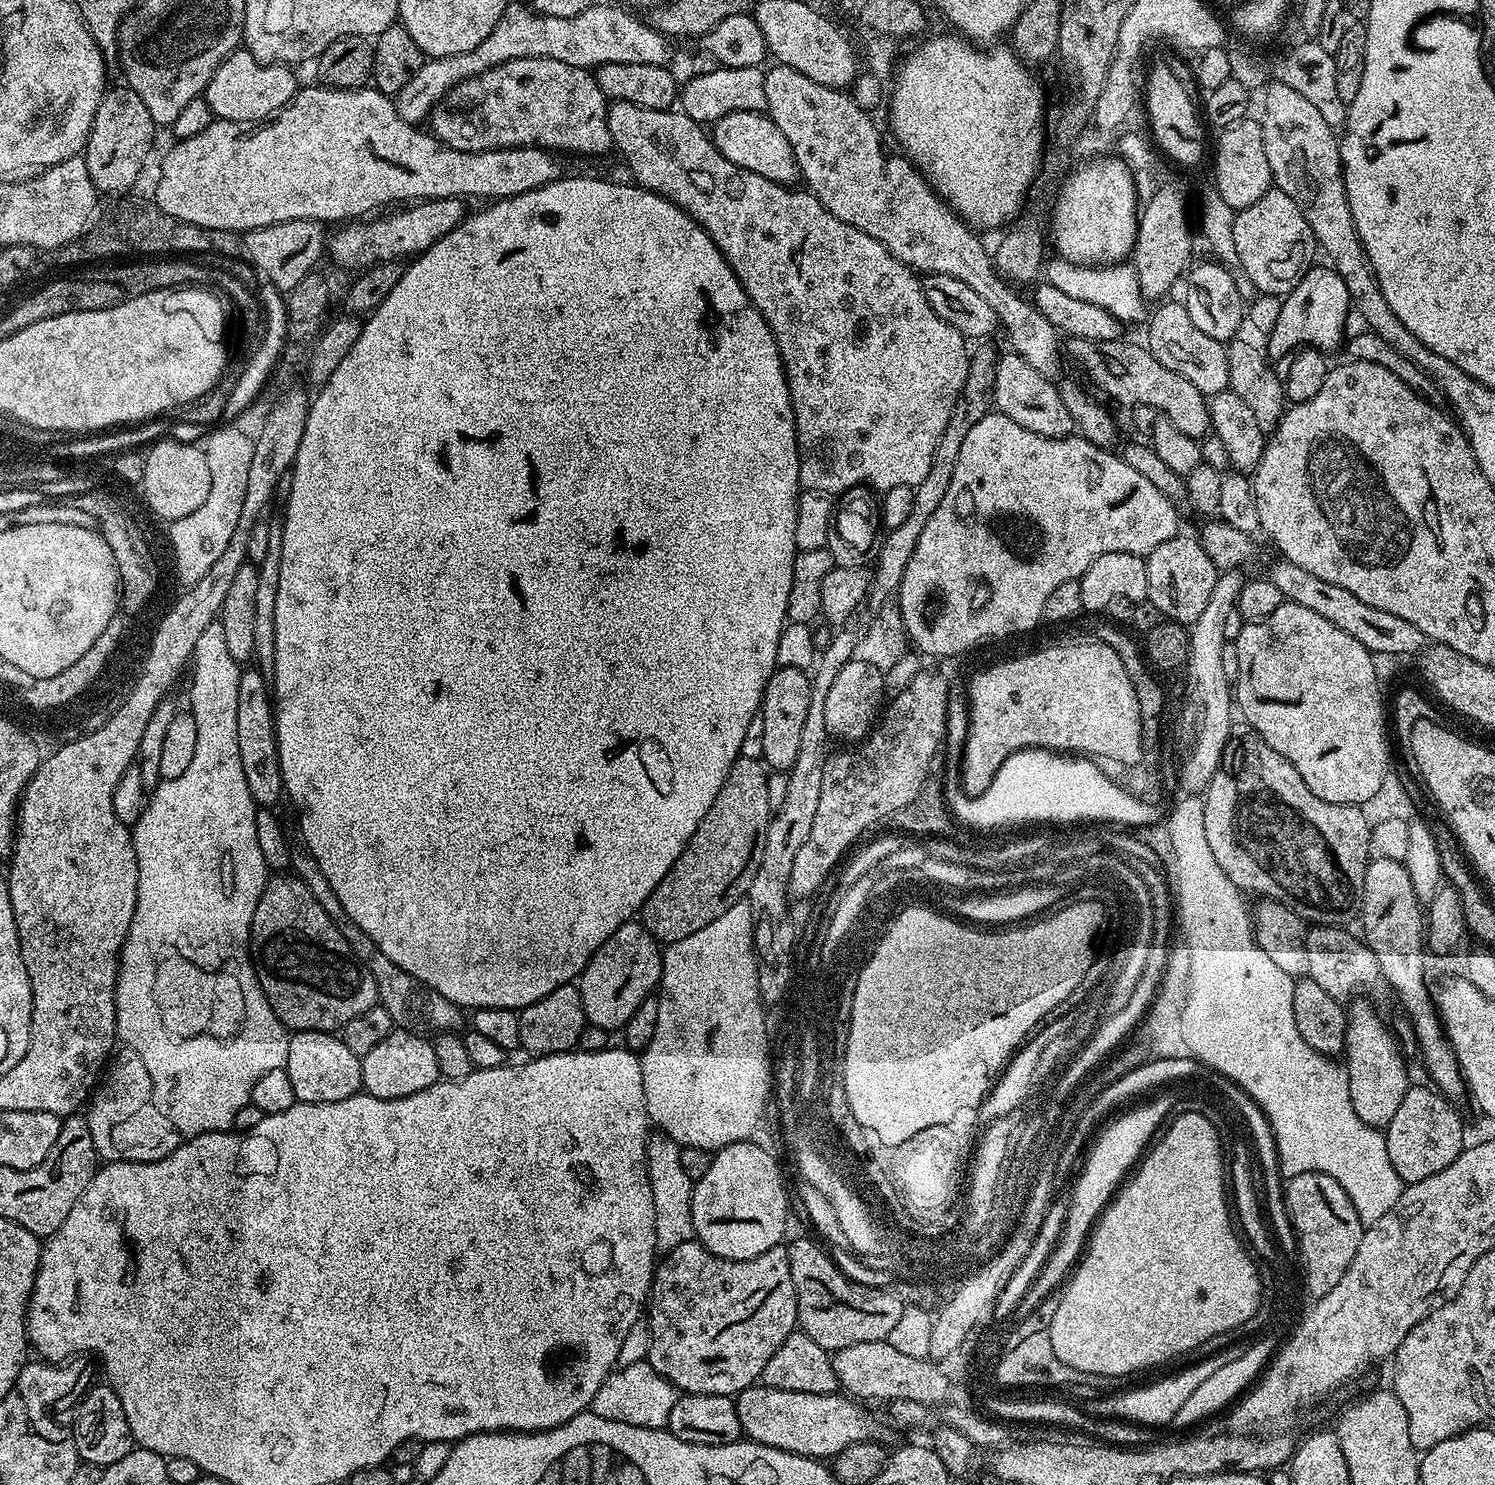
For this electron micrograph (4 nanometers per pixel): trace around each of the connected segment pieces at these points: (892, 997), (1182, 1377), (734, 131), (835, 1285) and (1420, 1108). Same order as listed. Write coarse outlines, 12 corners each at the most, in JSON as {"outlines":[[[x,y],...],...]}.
{"outlines":[[[899,916],[858,981],[851,1116],[983,1103],[1101,935]],[[1211,1359],[1141,1388],[1085,1391],[1083,1412],[1132,1424],[1171,1425],[1210,1374],[1234,1362]],[[731,112],[712,145],[742,170],[801,179],[794,146],[764,112]],[[812,1240],[787,1250],[799,1331],[830,1354],[888,1339],[895,1291],[851,1280]],[[1408,1087],[1384,1132],[1405,1185],[1466,1147],[1453,1101]]]}

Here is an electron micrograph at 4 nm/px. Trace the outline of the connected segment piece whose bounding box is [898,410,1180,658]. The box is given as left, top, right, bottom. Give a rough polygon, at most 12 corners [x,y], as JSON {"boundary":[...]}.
{"boundary":[[988,412],[898,599],[928,658],[1177,536],[1115,451]]}

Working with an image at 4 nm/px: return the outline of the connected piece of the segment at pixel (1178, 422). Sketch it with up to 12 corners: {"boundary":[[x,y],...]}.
{"boundary":[[1071,337],[1106,395],[1154,406],[1182,434],[1209,431],[1204,393],[1128,338]]}

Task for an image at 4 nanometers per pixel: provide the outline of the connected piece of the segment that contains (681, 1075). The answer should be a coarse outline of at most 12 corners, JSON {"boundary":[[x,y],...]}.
{"boundary":[[747,899],[667,945],[648,1119],[748,1140],[774,1088]]}

